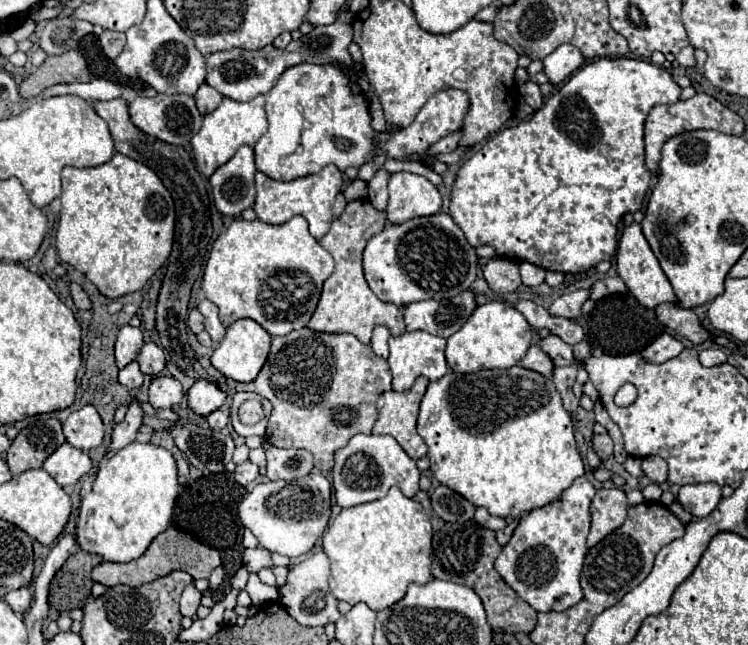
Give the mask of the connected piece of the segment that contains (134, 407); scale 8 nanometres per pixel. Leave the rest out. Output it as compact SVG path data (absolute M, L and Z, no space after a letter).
M132 402L128 406L128 412L124 416L122 422L116 422L114 428L112 428L112 442L108 446L108 452L106 452L106 458L114 456L120 448L124 448L126 444L134 442L136 436L138 436L138 428L142 426L142 408L138 406L138 402Z

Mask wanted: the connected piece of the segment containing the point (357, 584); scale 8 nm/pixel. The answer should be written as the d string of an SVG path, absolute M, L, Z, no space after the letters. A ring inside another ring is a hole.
M398 486L374 502L344 508L326 528L322 546L330 558L330 592L348 604L364 602L372 610L384 610L404 598L410 582L426 584L430 574L432 526L422 504L406 498Z

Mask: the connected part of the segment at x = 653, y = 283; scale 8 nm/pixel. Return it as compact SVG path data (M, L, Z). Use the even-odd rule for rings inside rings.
M632 222L630 226L626 226L622 230L622 236L620 236L620 242L618 242L618 250L616 250L616 266L618 266L618 274L624 280L626 288L634 294L634 298L642 306L654 308L660 302L672 302L672 304L676 302L674 290L672 290L666 274L662 272L662 268L658 264L658 258L650 250L650 244L646 242L646 238L644 238L642 228L640 228L638 222Z

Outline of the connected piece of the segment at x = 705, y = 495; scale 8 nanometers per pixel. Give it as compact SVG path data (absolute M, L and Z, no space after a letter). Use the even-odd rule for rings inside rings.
M716 482L684 484L684 486L680 486L678 496L676 496L676 500L682 504L682 508L698 518L708 516L716 508L720 498L722 498L722 488Z

